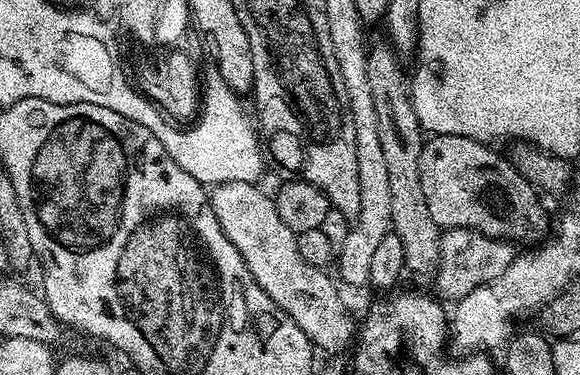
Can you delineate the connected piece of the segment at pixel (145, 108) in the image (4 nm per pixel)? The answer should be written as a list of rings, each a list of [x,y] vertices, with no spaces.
[[[215,73],[210,81],[214,87],[209,116],[205,116],[205,124],[201,124],[201,128],[197,128],[193,136],[181,136],[181,132],[169,132],[169,128],[165,128],[165,124],[161,124],[161,120],[149,109],[149,104],[141,104],[141,100],[137,100],[135,95],[122,99],[116,105],[116,109],[119,114],[131,118],[131,122],[147,126],[147,130],[151,130],[151,134],[155,134],[155,138],[163,142],[167,154],[171,154],[171,158],[175,158],[175,162],[183,166],[183,170],[187,170],[187,174],[191,174],[191,178],[195,178],[201,184],[228,186],[240,180],[245,185],[260,181],[266,157],[263,155],[262,141],[261,144],[257,141],[259,132],[254,121],[250,113],[249,116],[245,113],[245,108],[241,105],[242,97],[232,92],[220,75]]]

